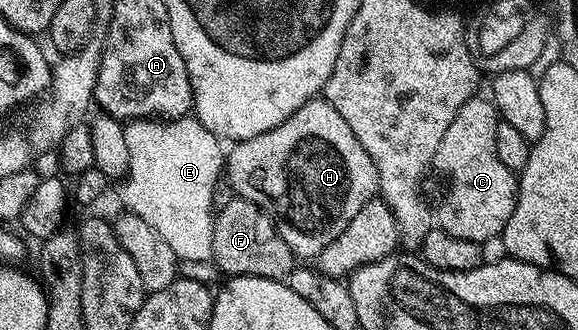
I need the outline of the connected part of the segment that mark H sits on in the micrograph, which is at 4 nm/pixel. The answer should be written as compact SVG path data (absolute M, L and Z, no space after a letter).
M314 97L305 103L287 121L283 121L275 129L267 133L259 133L250 139L234 142L228 148L224 174L233 186L234 192L242 199L256 200L257 195L266 195L269 199L278 199L285 203L285 211L275 215L275 226L281 240L293 250L294 256L309 261L318 255L331 241L347 229L351 217L363 209L369 200L378 194L377 170L367 157L367 149L359 145L355 133L351 133L351 125L335 113L335 109L324 97Z

